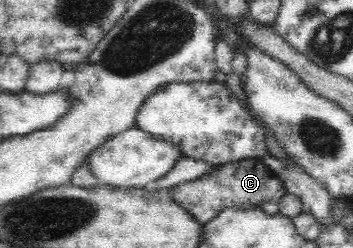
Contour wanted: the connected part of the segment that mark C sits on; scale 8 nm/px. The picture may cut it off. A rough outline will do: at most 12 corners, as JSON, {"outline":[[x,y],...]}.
{"outline":[[260,158],[214,166],[169,188],[202,226],[230,206],[281,205]]}

